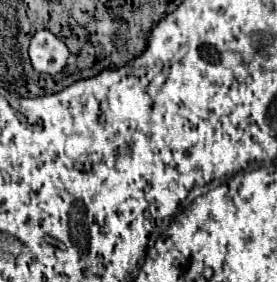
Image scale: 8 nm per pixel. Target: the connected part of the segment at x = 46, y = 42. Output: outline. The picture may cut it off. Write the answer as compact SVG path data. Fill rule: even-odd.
M38 31L30 43L30 61L36 71L56 75L60 73L70 59L70 49L50 31Z

